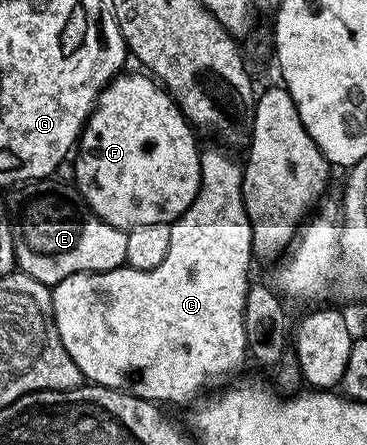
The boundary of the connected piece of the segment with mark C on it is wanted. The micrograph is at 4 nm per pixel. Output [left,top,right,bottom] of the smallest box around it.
[50,145,255,405]

